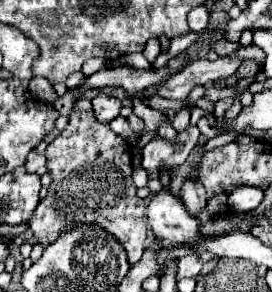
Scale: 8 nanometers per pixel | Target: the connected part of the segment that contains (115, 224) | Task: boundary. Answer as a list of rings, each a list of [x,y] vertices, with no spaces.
[[[83,97],[75,103],[67,129],[47,145],[45,157],[53,181],[47,189],[47,197],[39,201],[29,223],[35,243],[47,247],[57,241],[65,229],[73,229],[73,225],[101,225],[109,235],[121,241],[129,265],[135,265],[145,249],[147,205],[135,195],[137,189],[131,179],[133,165],[129,143],[115,135],[107,123],[97,121],[91,101]]]

